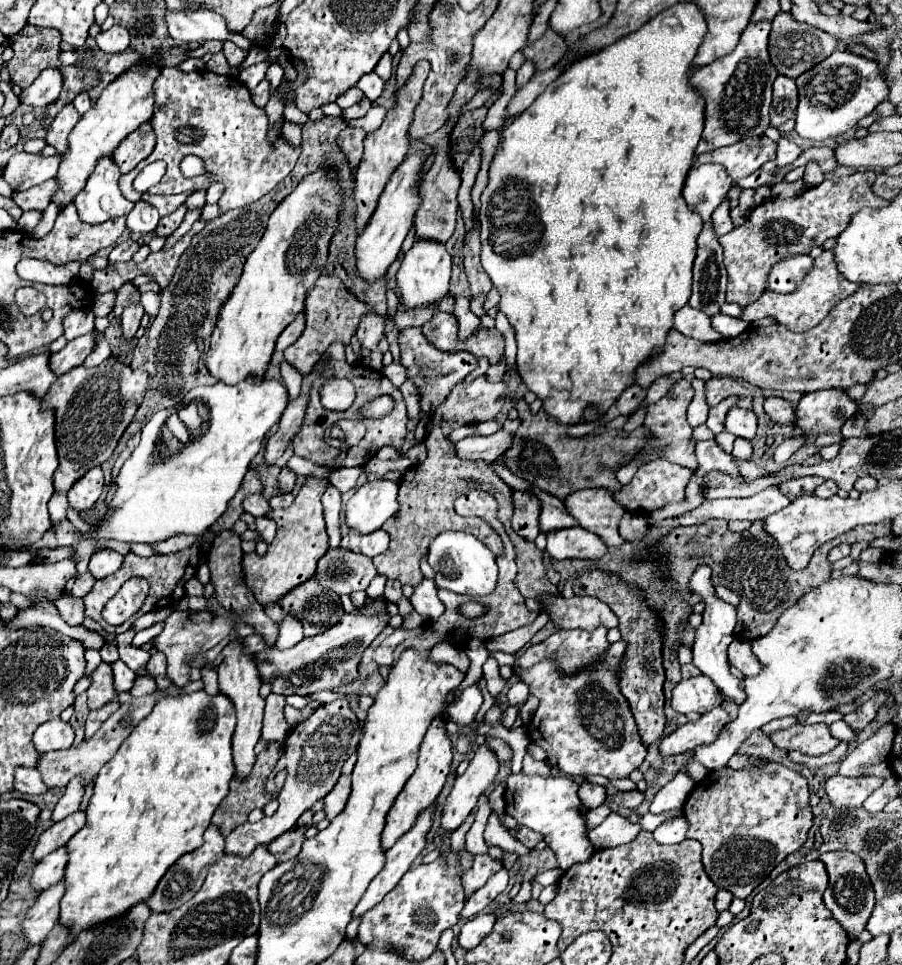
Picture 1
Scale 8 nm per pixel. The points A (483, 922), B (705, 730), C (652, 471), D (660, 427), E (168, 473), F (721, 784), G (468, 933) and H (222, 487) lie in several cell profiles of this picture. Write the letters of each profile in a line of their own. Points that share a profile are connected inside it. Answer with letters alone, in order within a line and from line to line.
A G
B
C
D
E H
F

